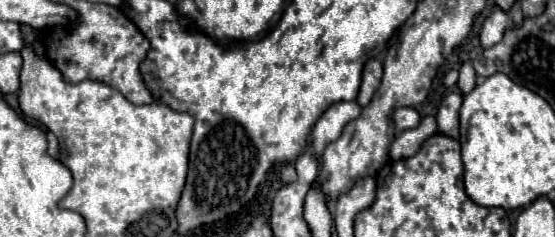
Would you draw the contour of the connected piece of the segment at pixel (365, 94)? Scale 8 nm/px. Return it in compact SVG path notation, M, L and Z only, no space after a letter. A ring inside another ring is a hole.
M369 59L363 67L363 83L361 83L359 97L357 97L357 103L361 107L365 107L371 101L377 85L381 83L381 75L383 75L383 65L377 59Z

